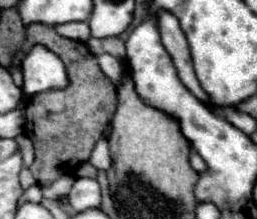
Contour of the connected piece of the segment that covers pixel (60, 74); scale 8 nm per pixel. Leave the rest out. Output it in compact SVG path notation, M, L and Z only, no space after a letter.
M35 45L23 59L23 93L35 95L49 87L67 85L63 61L49 49Z

